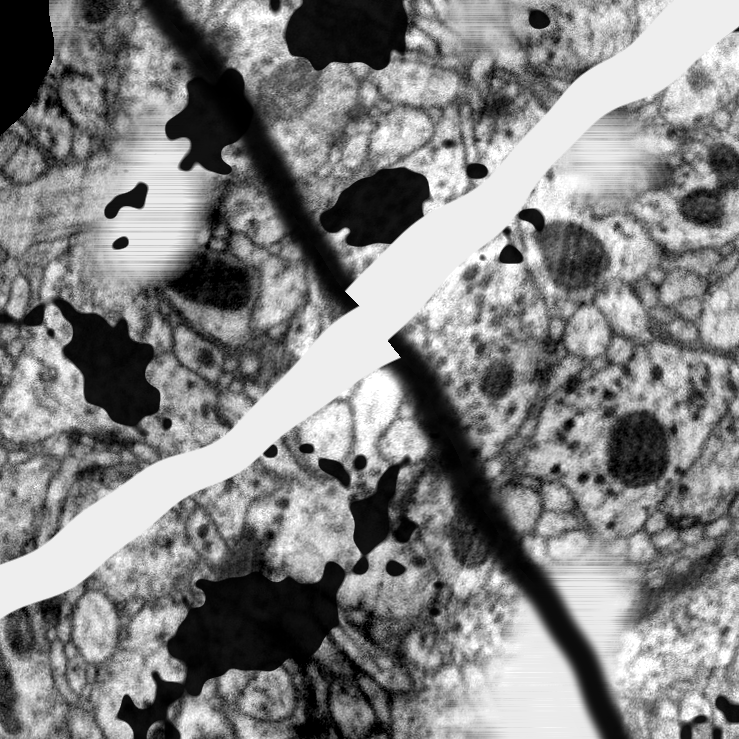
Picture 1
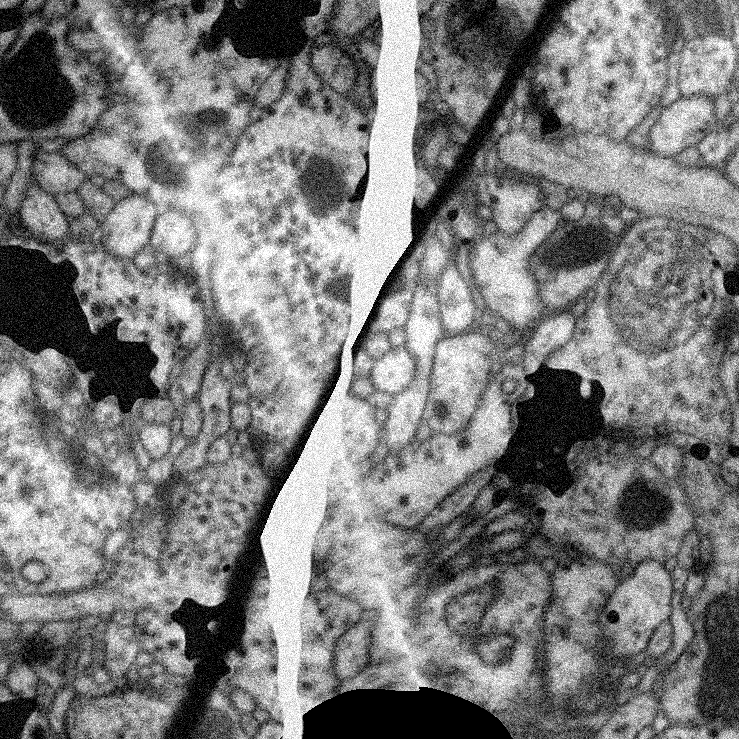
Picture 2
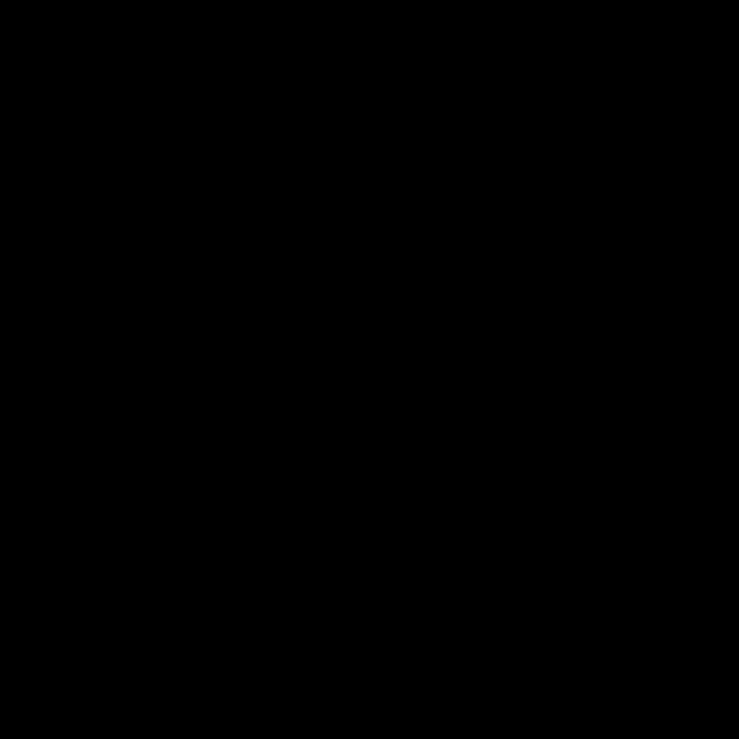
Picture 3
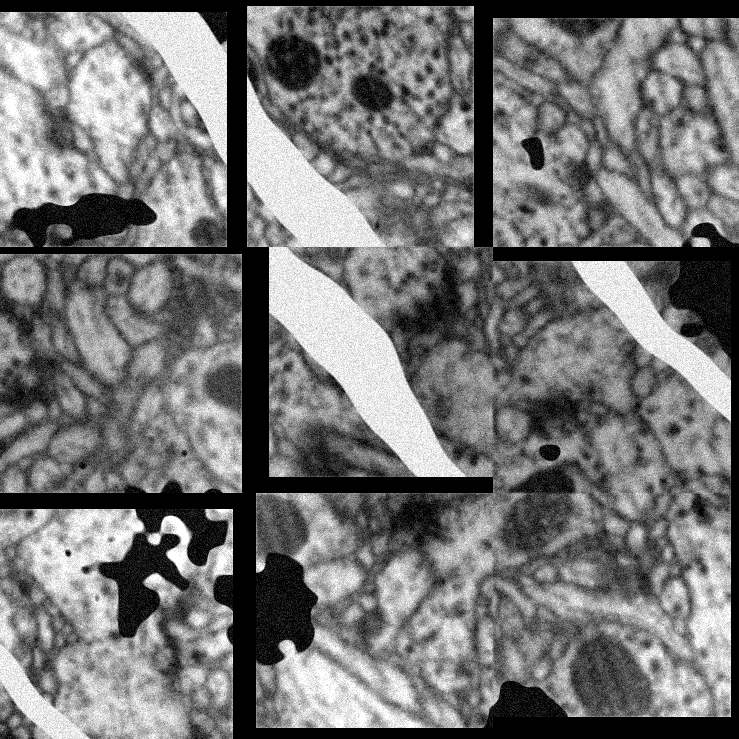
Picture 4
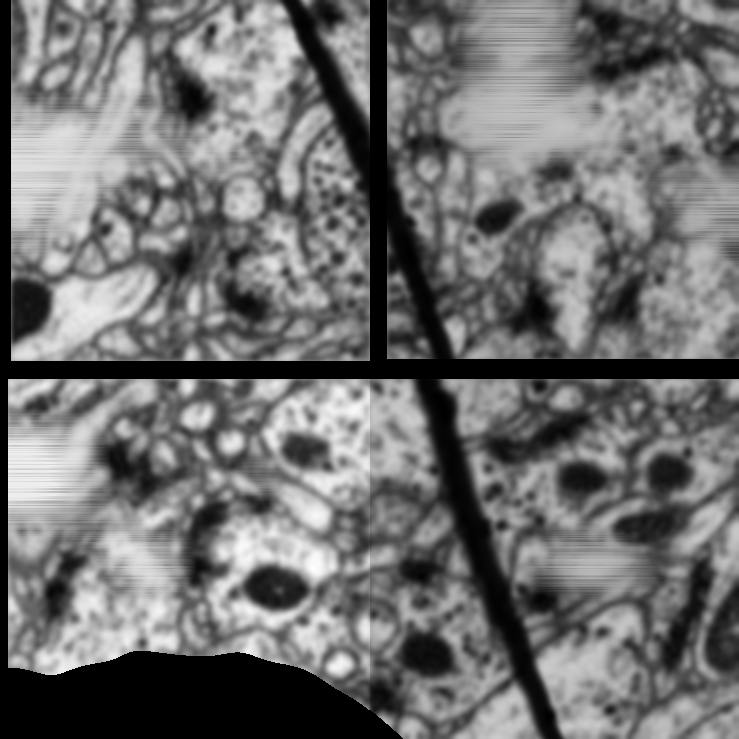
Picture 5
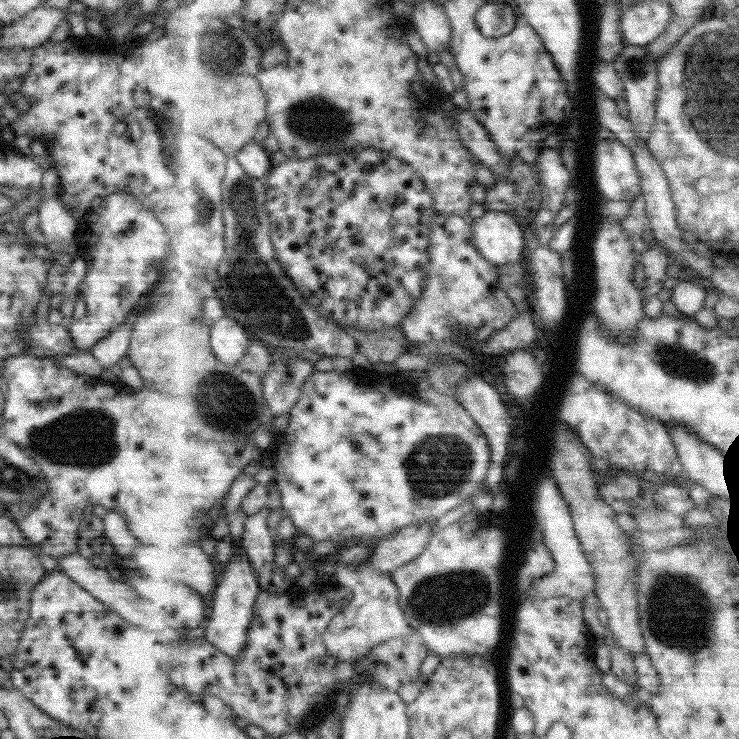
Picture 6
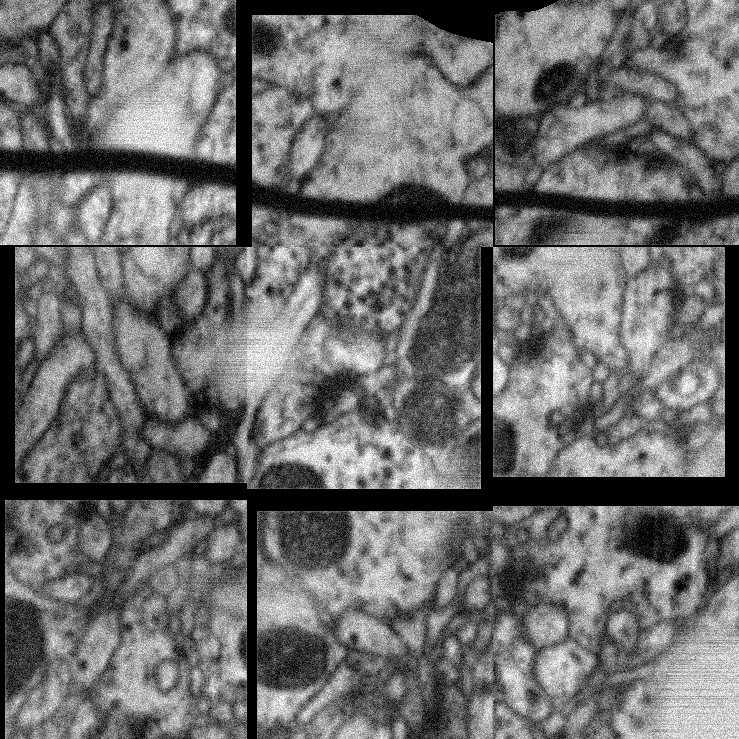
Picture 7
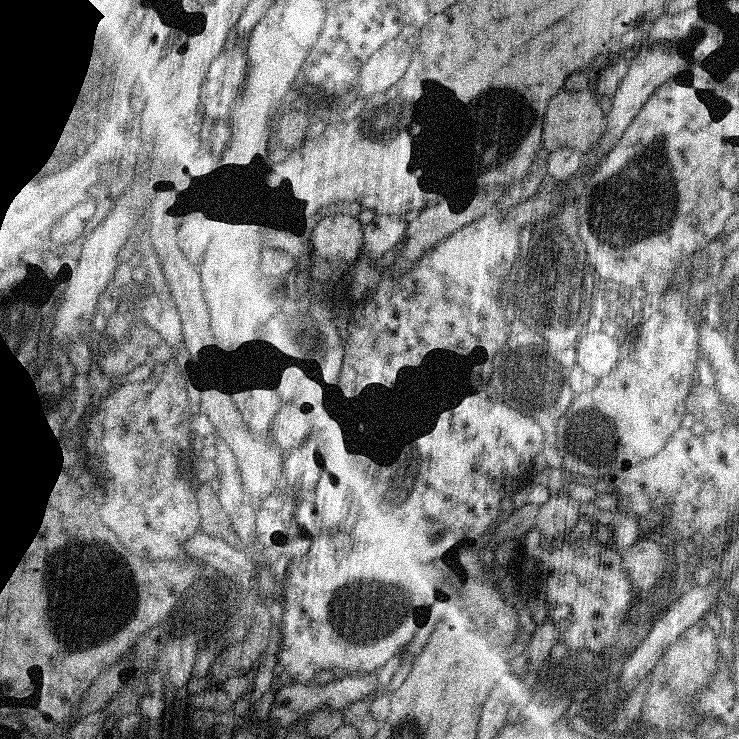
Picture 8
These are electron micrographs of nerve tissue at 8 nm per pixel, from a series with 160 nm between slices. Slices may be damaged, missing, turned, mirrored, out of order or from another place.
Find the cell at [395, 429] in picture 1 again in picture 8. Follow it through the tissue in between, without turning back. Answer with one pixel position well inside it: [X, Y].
[598, 353]

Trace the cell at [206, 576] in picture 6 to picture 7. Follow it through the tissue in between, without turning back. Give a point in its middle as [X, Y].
[547, 624]

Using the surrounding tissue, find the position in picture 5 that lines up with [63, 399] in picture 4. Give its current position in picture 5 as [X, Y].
[186, 314]

